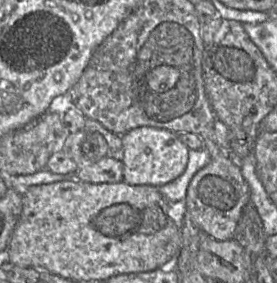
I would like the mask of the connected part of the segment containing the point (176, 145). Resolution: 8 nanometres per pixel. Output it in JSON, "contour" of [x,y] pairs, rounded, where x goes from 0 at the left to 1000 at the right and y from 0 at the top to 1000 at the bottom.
{"contour":[[[523,445],[477,456],[437,488],[444,516],[426,551],[444,576],[444,640],[458,650],[578,661],[643,629],[671,597],[682,523],[628,466]]]}

